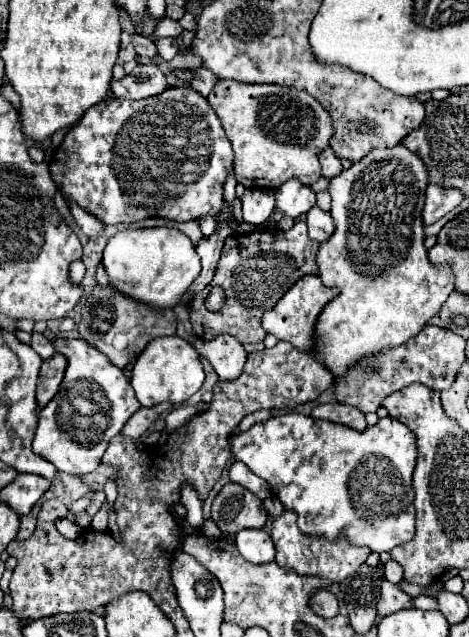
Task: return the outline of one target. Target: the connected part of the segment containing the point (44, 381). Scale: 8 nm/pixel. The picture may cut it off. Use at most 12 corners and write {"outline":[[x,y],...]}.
{"outline":[[59,353],[41,365],[37,409],[57,393],[67,361]]}

